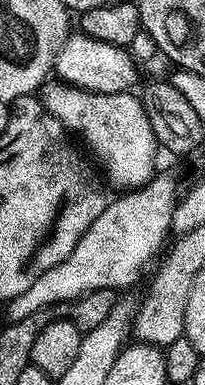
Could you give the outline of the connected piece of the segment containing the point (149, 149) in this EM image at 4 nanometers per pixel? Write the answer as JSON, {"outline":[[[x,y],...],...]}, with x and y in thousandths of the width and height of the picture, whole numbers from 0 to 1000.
{"outline":[[[249,210],[205,229],[200,255],[220,283],[298,314],[332,343],[390,340],[405,361],[424,369],[424,382],[483,410],[483,423],[502,431],[498,452],[546,465],[580,491],[673,491],[712,486],[741,465],[761,462],[756,400],[780,400],[785,384],[756,364],[746,325],[727,325],[727,304],[698,281],[698,260],[673,244],[595,236],[590,242],[473,242],[468,236],[420,236],[395,226],[361,226],[351,216],[302,210]]]}

